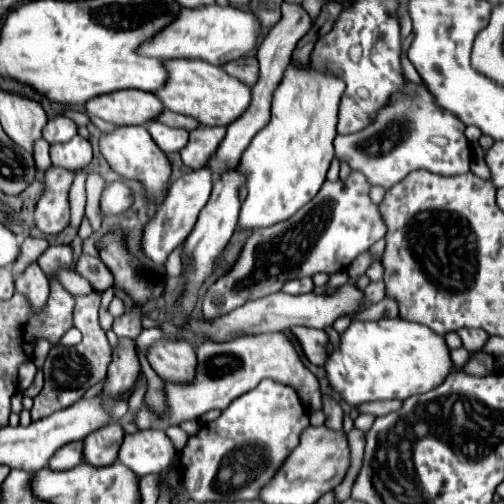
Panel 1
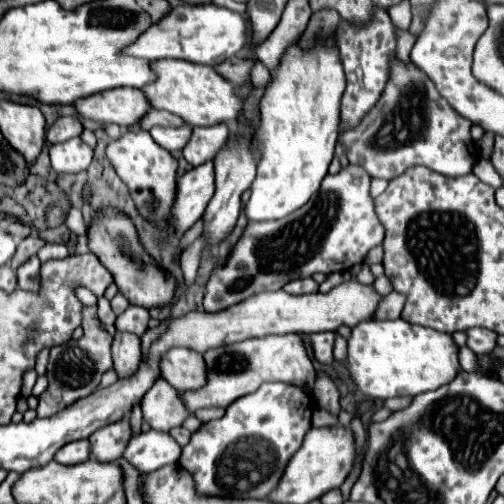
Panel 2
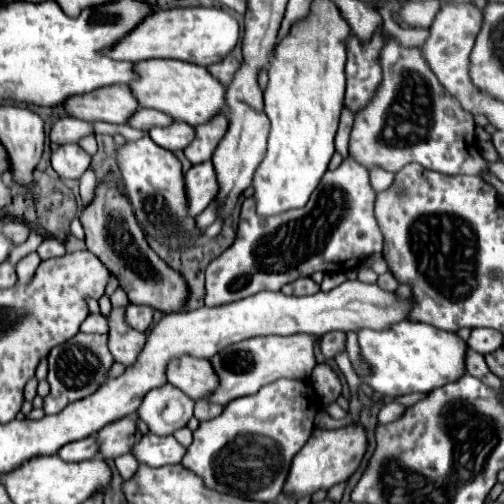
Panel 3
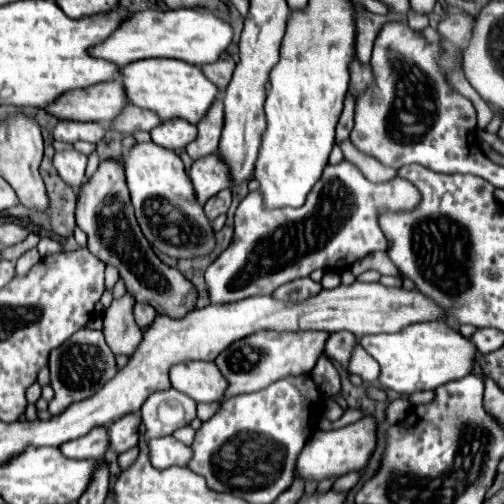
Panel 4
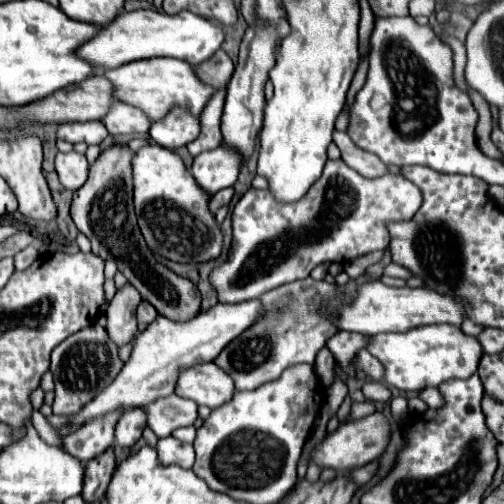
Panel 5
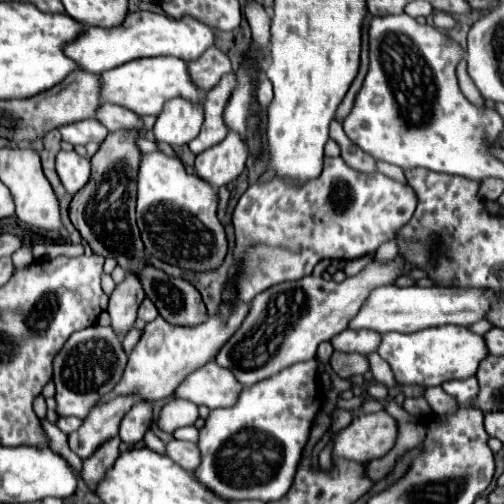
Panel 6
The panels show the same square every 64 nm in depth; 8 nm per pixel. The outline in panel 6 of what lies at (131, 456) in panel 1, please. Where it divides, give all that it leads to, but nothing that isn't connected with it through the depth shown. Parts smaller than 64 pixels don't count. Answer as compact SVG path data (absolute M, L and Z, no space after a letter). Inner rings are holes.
M172 440L166 444L166 452L176 464L180 464L188 472L194 472L194 468L198 468L200 464L200 450L196 448L194 442Z

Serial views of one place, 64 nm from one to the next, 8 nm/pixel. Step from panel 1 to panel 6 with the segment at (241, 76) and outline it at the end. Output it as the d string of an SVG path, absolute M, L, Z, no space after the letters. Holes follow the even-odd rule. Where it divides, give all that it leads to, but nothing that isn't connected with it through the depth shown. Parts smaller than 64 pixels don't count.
M208 48L208 52L204 52L204 56L200 56L200 60L194 60L192 64L188 64L192 84L196 84L204 92L214 88L218 84L218 80L224 74L228 74L230 70L232 70L232 66L230 66L228 56L224 52L220 52L218 48Z

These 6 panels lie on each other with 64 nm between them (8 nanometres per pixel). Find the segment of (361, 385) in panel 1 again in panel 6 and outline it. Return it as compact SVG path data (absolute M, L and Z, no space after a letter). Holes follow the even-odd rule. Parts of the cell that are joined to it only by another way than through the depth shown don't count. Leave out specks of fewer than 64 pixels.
M438 326L426 328L412 334L388 332L382 336L378 354L392 366L398 384L418 386L440 386L452 378L470 378L476 374L480 360L488 356L484 336L474 334L464 326Z

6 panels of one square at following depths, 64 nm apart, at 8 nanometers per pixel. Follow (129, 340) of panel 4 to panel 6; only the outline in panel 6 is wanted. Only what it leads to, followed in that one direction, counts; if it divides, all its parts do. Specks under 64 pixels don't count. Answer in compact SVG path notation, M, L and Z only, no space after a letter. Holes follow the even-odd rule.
M126 272L124 282L120 282L110 294L110 306L108 306L112 326L120 336L126 336L126 332L134 326L136 310L144 298L146 298L146 292L140 280L136 280L132 272Z

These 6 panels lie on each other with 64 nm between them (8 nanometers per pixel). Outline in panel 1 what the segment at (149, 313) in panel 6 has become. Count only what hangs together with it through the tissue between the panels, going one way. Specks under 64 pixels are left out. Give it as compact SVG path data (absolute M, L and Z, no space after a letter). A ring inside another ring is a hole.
M134 306L132 310L128 310L126 314L122 314L120 318L114 320L112 330L116 332L116 336L138 338L138 334L142 332L142 310L138 306Z

